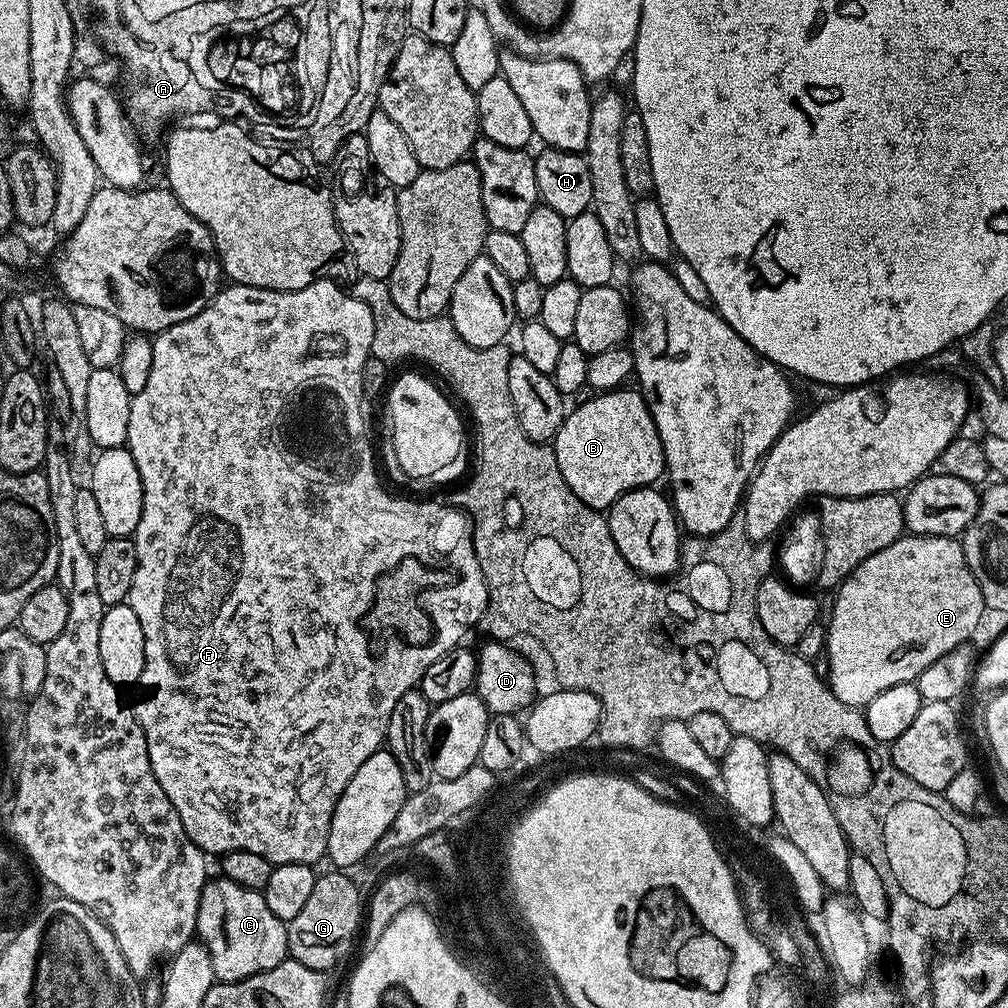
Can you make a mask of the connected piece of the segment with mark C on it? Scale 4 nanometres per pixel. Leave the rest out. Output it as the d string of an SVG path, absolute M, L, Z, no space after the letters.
M223 878L209 879L196 919L199 943L208 947L217 981L235 982L278 966L288 956L288 925L266 906L263 892L246 890Z

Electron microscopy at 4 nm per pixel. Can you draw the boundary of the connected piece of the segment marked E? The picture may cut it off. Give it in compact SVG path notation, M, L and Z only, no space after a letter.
M905 534L900 539L895 540L886 550L878 550L870 558L866 558L852 571L843 584L835 589L836 601L832 604L832 621L826 624L826 661L828 660L828 672L826 671L826 683L838 698L838 702L845 704L847 708L863 709L882 690L890 690L890 686L899 684L910 684L917 676L930 666L930 662L938 662L950 650L967 645L968 639L976 632L976 627L980 624L980 619L986 615L982 590L970 570L970 566L964 557L964 546L959 539L950 536L917 536L915 534Z

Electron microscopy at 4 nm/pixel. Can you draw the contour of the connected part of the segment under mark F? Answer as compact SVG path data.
M318 278L318 279L317 279L317 280L315 280L315 282L313 282L313 283L312 283L312 284L311 284L311 285L310 285L310 286L306 286L306 287L305 287L305 288L303 288L303 289L302 289L302 290L298 290L298 291L297 291L297 292L275 292L275 291L274 291L274 290L266 290L266 289L265 289L265 288L255 288L255 287L254 287L254 286L246 286L246 285L245 285L245 284L232 284L232 285L231 285L231 286L224 286L224 287L221 287L221 289L220 289L220 293L219 293L219 294L218 294L218 295L217 295L217 296L215 296L215 297L214 297L214 298L213 298L213 299L212 299L212 300L211 300L211 302L210 302L210 303L208 303L208 304L207 304L207 305L206 305L206 307L204 307L204 308L203 308L203 309L202 309L202 311L200 311L200 312L199 312L199 313L198 313L198 314L194 314L194 318L186 318L186 322L178 322L178 323L177 323L177 324L175 324L175 325L174 325L174 326L170 326L170 327L169 327L169 328L168 328L168 329L167 329L167 330L165 330L165 332L158 332L158 333L155 333L155 336L154 336L154 339L153 339L153 340L152 340L152 349L153 349L153 350L154 350L154 362L150 362L150 378L149 378L149 379L148 379L148 380L147 380L147 382L146 382L146 386L142 386L142 390L138 390L138 391L137 391L137 392L135 392L135 394L134 394L134 395L133 395L133 396L132 396L132 405L131 405L131 406L130 406L130 426L129 426L129 427L128 427L128 439L127 439L127 441L126 441L126 447L127 447L127 450L128 450L128 452L129 452L129 454L131 454L131 455L132 455L132 457L133 457L133 458L134 458L134 466L138 466L138 474L139 474L139 475L140 475L140 477L141 477L141 478L142 478L142 490L143 490L143 491L144 491L144 505L143 505L143 506L142 506L142 518L141 518L141 519L140 519L140 521L139 521L139 522L138 522L138 526L137 526L137 527L136 527L136 530L135 530L135 533L134 533L134 539L135 539L135 541L136 541L136 557L137 557L137 558L138 558L138 566L137 566L137 567L136 567L136 569L135 569L135 570L134 570L134 582L133 582L133 583L132 583L132 585L131 585L131 586L130 586L130 594L129 594L129 595L128 595L128 598L127 598L127 601L126 601L126 602L127 602L127 603L128 603L128 604L129 604L129 605L130 605L130 607L132 607L132 609L133 609L133 610L134 610L134 614L138 614L138 622L142 622L142 634L143 634L143 635L144 635L144 637L145 637L145 638L146 638L146 662L145 662L145 663L144 663L144 669L143 669L143 670L142 670L142 678L141 678L141 679L140 679L140 683L139 683L139 685L138 685L138 688L139 688L139 691L140 691L140 690L142 690L142 691L144 691L144 693L142 693L142 694L141 694L141 696L140 696L140 701L138 701L138 702L137 702L137 704L134 704L134 711L135 711L135 713L136 713L136 717L137 717L137 718L138 718L138 722L139 722L139 723L140 723L140 725L141 725L141 726L142 726L142 730L143 730L143 731L144 731L144 733L145 733L145 734L146 734L146 746L147 746L147 747L148 747L148 753L149 753L149 754L150 754L150 766L151 766L151 767L152 767L152 769L153 769L153 770L154 770L154 778L158 778L158 786L162 786L162 790L166 790L166 798L170 798L170 802L171 802L171 803L172 803L172 805L173 805L173 806L174 806L174 810L178 810L178 818L182 818L182 826L186 826L186 834L187 834L187 835L188 835L188 837L189 837L189 838L191 838L191 839L192 839L192 840L193 840L193 842L194 842L194 843L195 843L195 844L196 844L196 845L197 845L197 846L199 846L199 847L200 847L200 849L202 849L202 850L203 850L203 852L204 852L204 853L206 853L206 854L213 854L213 853L212 853L212 852L216 852L216 853L215 853L215 854L223 854L223 853L226 853L226 852L237 852L237 851L238 851L238 850L250 850L250 854L262 854L262 858L266 858L266 859L267 859L267 860L268 860L268 861L270 861L270 863L271 863L271 864L272 864L272 865L274 865L274 866L275 866L275 865L278 865L278 864L311 864L311 865L315 865L315 864L316 864L316 863L317 863L317 861L316 861L316 859L318 859L318 858L319 858L319 856L321 856L321 857L323 857L323 856L324 856L324 855L325 855L325 853L327 853L327 851L328 851L328 835L329 835L329 834L330 834L330 822L331 822L331 821L332 821L332 815L333 815L333 814L334 814L334 810L335 810L335 809L336 809L336 807L337 807L337 806L338 806L338 798L342 798L342 794L343 794L343 793L344 793L344 791L345 791L345 790L346 790L346 786L347 786L347 785L348 785L348 783L349 783L349 782L350 782L350 778L354 778L354 774L355 774L355 773L356 773L356 772L357 772L357 771L358 771L358 766L362 766L362 762L366 762L366 758L370 758L370 754L374 754L374 753L375 753L375 752L379 752L379 751L381 751L381 748L382 748L382 745L383 745L383 744L384 744L384 743L385 743L385 740L386 740L386 737L387 737L387 735L388 735L388 727L389 727L389 726L390 726L390 714L394 714L394 706L398 706L398 698L402 698L402 694L406 694L406 693L407 693L407 692L410 692L410 691L413 691L413 689L415 689L415 688L416 688L416 687L417 687L417 685L419 685L419 683L420 683L420 679L421 679L421 678L422 678L422 674L426 674L426 666L430 666L430 665L432 665L432 664L433 664L433 662L438 662L438 658L442 658L442 654L446 654L446 653L447 653L447 652L449 652L449 650L450 650L450 649L451 649L451 648L454 648L454 647L457 647L457 645L459 645L459 644L460 644L460 643L461 643L461 641L463 641L463 640L460 640L460 639L462 639L462 638L463 638L463 636L464 636L464 635L466 635L466 634L467 634L467 632L468 632L468 627L470 627L470 626L471 626L471 624L476 624L476 623L478 623L478 622L479 622L479 620L480 620L480 623L481 623L481 620L482 620L482 617L483 617L483 616L484 616L484 615L485 615L485 613L487 613L487 610L488 610L488 587L487 587L487 586L486 586L486 582L485 582L485 581L484 581L484 575L483 575L483 574L482 574L482 566L481 566L481 565L480 565L480 563L479 563L479 562L478 562L478 558L477 558L477 557L476 557L476 551L475 551L475 550L474 550L474 542L473 542L473 541L472 541L472 522L471 522L471 520L469 520L469 519L468 519L468 513L467 513L467 512L465 512L465 511L463 511L463 510L461 510L461 509L460 509L460 508L459 508L459 507L456 507L456 506L453 506L453 508L451 508L451 506L450 506L450 505L448 505L448 504L435 504L435 502L434 502L434 501L432 501L432 500L403 500L403 498L402 498L402 497L400 497L400 496L391 496L391 494L390 494L390 493L388 493L388 492L387 492L387 490L386 490L386 489L384 489L384 488L383 488L383 486L382 486L382 485L380 485L380 476L379 476L379 474L378 474L378 473L376 473L376 456L375 456L375 454L374 454L374 453L372 453L372 440L371 440L371 438L370 438L370 437L368 437L368 424L367 424L367 422L366 422L366 421L364 421L364 411L366 411L366 405L365 405L365 402L364 402L364 367L365 367L365 366L366 366L366 362L367 362L367 361L368 361L368 359L370 359L370 357L371 357L371 356L372 356L372 355L373 355L373 353L372 353L372 343L373 343L373 342L374 342L374 314L373 314L373 313L372 313L372 311L371 311L371 310L370 310L370 306L366 306L366 302L362 302L362 301L361 301L361 300L359 300L359 299L358 299L358 298L357 298L357 296L354 296L354 295L352 295L352 293L351 293L351 291L348 291L348 290L345 290L345 289L344 289L344 292L343 292L343 290L342 290L342 289L340 289L340 288L339 288L339 286L338 286L338 285L336 285L336 284L335 284L335 282L334 282L334 281L332 281L332 280L324 280L324 279L325 279L325 278Z

